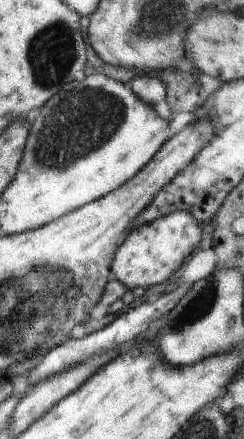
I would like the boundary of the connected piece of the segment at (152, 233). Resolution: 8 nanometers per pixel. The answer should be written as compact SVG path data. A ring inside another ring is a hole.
M178 210L178 212L172 212L172 214L156 218L154 222L142 224L142 226L126 235L126 238L112 255L110 278L116 278L126 290L132 290L133 288L138 288L138 286L156 286L156 284L162 284L184 264L184 260L192 252L196 251L196 248L201 244L201 240L201 225L194 220L194 216L188 210Z

